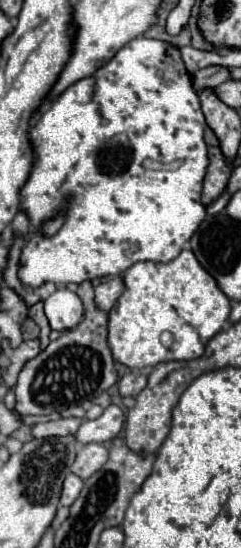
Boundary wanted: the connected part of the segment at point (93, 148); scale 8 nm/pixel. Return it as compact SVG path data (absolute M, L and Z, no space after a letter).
M134 38L130 40L124 48L120 48L116 52L116 56L106 62L102 68L98 68L92 76L82 78L78 82L74 82L72 86L68 86L62 94L58 94L50 108L44 110L44 114L38 118L38 122L32 126L30 130L30 140L36 152L36 162L32 168L32 174L28 178L28 182L22 188L22 210L30 216L30 222L36 226L36 230L40 230L42 222L48 218L54 218L60 210L66 210L68 206L68 218L64 222L64 226L58 230L58 234L46 238L40 232L34 238L28 238L24 250L22 250L22 258L20 258L20 280L30 286L30 288L40 288L44 282L56 284L56 286L66 286L70 282L80 284L84 280L94 280L100 276L120 276L126 272L126 268L130 268L132 264L140 262L140 260L152 260L152 262L170 262L174 260L182 246L190 240L190 236L198 230L198 224L206 218L206 208L200 202L200 192L202 192L202 178L206 174L208 168L208 148L204 142L204 128L206 128L206 120L204 114L200 110L200 98L192 86L192 78L182 62L180 56L180 48L164 42L164 40L156 40L156 38Z

